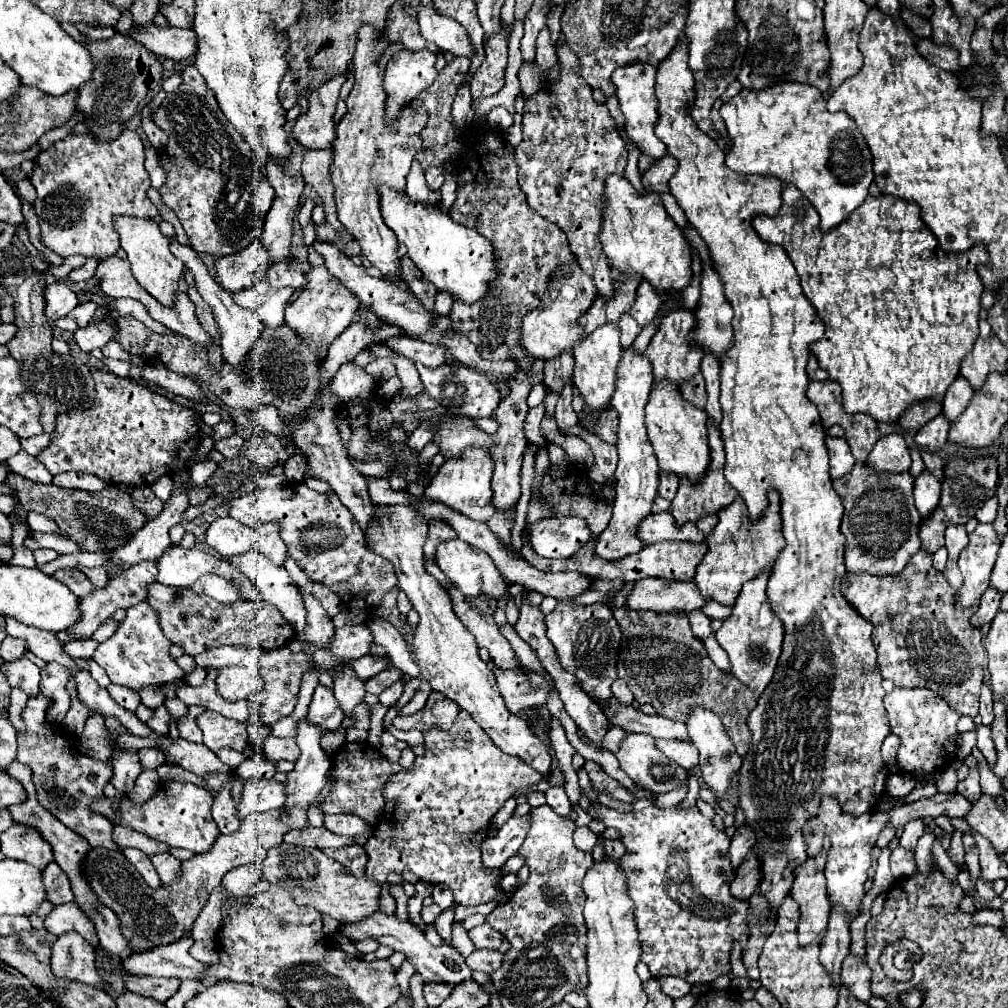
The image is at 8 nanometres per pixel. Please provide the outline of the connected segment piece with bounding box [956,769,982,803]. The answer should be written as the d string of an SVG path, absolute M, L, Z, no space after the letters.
M972 769L970 775L958 783L958 789L956 789L962 797L966 797L970 803L974 803L978 797L980 797L980 783L978 783L978 769Z

